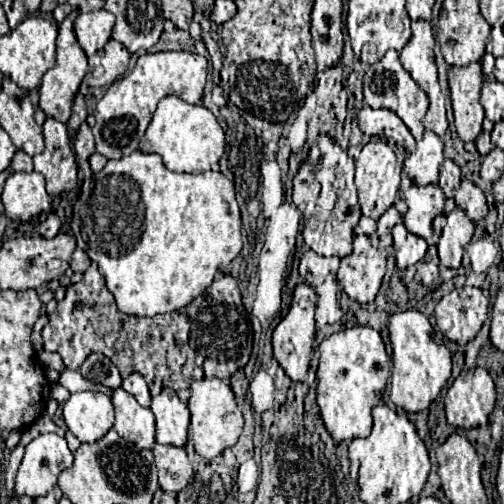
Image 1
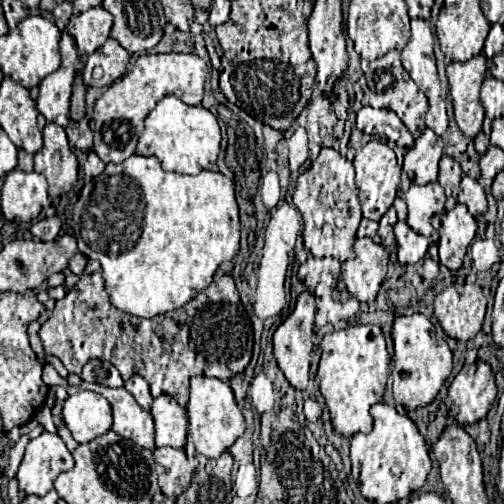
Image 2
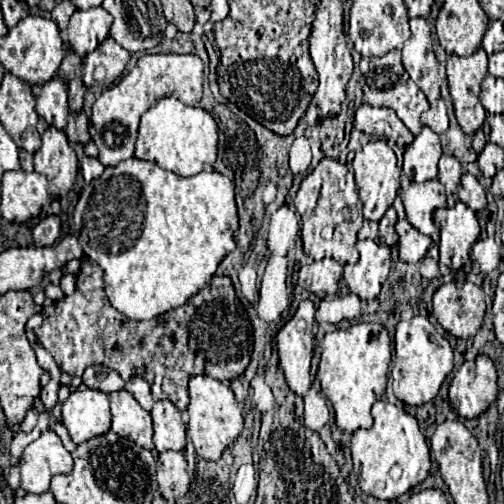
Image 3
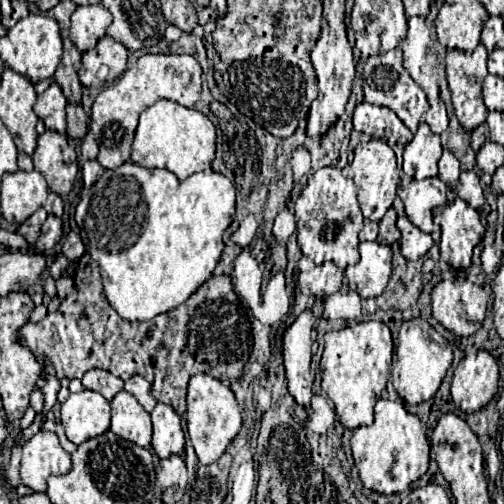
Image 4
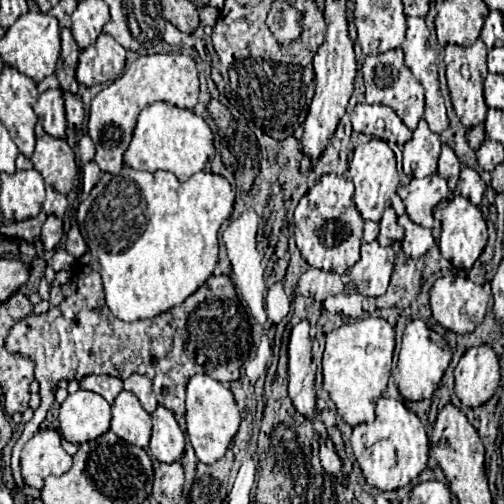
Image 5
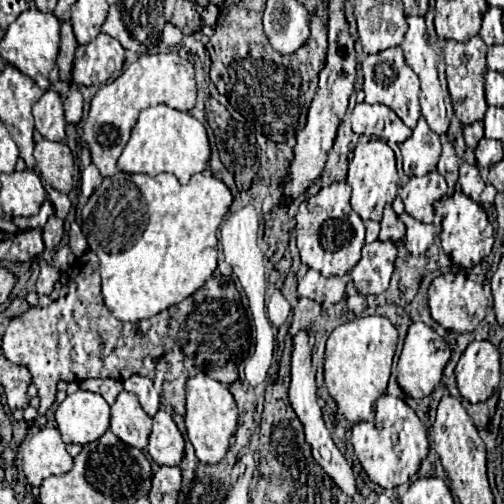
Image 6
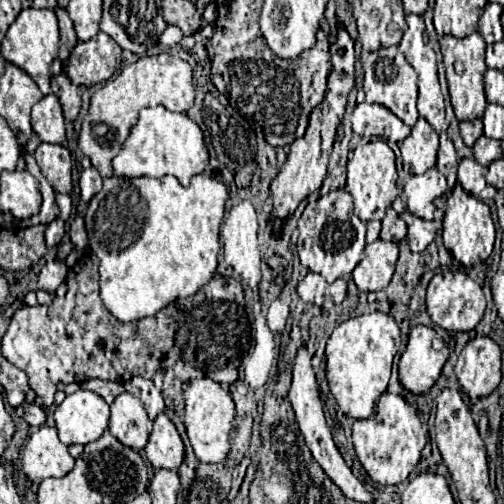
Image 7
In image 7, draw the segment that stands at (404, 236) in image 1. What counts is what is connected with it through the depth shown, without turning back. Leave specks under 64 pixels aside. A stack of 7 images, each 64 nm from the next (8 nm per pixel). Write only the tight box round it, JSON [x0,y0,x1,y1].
[400,210,436,252]

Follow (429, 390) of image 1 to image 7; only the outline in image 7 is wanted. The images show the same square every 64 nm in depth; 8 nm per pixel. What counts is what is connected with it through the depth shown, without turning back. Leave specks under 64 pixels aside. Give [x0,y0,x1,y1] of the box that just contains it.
[398,326,448,394]

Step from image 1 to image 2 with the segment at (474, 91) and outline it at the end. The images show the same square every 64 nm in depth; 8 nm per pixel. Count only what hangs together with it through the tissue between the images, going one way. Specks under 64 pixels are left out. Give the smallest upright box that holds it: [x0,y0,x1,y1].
[446,54,486,138]

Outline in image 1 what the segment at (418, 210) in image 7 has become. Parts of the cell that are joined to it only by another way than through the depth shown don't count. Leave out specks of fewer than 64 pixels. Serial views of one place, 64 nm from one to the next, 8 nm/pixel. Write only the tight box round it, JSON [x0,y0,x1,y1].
[404,184,446,238]

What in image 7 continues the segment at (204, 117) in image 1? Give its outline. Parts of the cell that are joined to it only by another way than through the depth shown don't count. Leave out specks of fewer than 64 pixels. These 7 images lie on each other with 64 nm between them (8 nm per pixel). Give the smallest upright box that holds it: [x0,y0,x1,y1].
[112,106,208,186]

